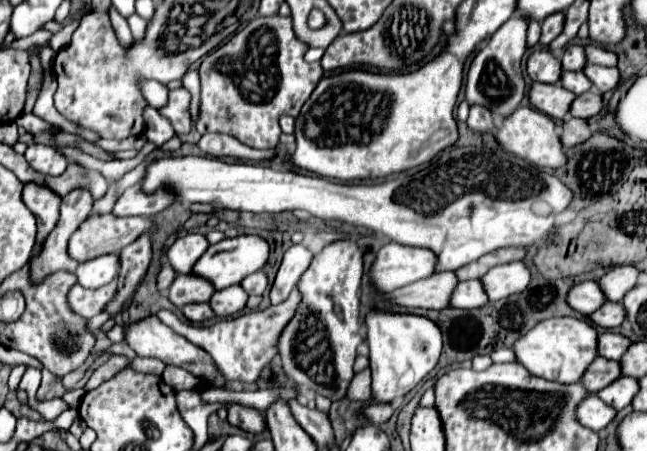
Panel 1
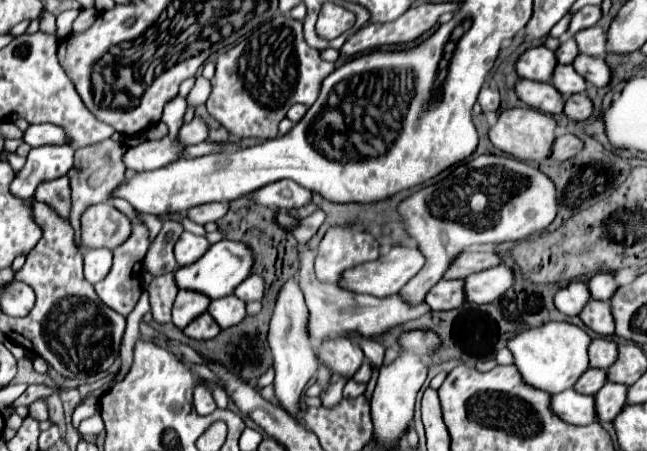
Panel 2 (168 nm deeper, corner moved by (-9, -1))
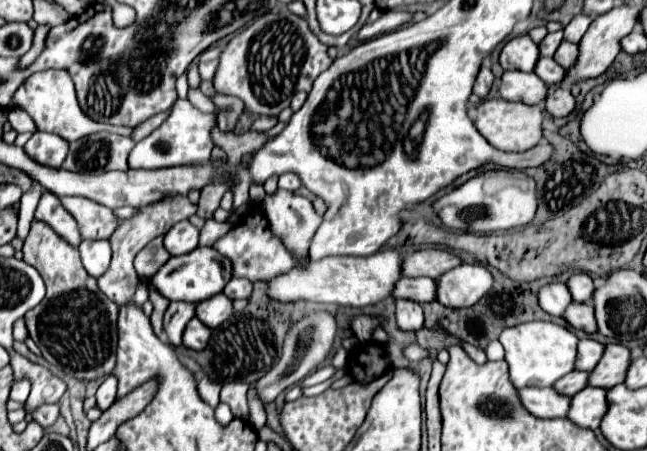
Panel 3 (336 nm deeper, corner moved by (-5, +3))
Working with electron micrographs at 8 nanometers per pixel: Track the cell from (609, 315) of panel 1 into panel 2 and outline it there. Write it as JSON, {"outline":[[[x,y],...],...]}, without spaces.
{"outline":[[[589,300],[587,308],[583,308],[583,312],[579,314],[579,318],[583,320],[583,324],[587,328],[591,328],[593,332],[601,334],[601,336],[613,336],[615,324],[613,324],[613,316],[611,316],[611,306],[609,302],[599,302],[599,300]]]}

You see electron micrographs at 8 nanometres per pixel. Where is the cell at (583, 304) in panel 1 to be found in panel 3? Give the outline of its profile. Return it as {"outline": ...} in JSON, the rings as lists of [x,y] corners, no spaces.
{"outline":[[[553,282],[547,284],[539,290],[539,304],[545,312],[553,314],[553,316],[561,316],[565,312],[565,308],[573,302],[571,292],[567,292],[567,284],[563,282]]]}

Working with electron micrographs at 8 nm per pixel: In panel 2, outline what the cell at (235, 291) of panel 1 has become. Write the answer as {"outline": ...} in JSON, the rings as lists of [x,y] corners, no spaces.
{"outline":[[[231,294],[231,296],[219,298],[219,300],[211,300],[207,312],[213,316],[213,320],[221,328],[231,328],[245,318],[245,302],[241,302],[239,298],[235,298]]]}

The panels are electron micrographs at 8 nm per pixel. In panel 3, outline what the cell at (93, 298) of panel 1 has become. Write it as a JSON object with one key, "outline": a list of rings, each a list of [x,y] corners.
{"outline":[[[175,196],[175,198],[167,198],[161,200],[159,204],[149,204],[139,208],[139,216],[133,216],[129,220],[121,220],[119,228],[113,232],[113,236],[109,238],[111,248],[113,248],[113,258],[111,258],[111,266],[109,270],[97,278],[99,282],[99,290],[105,292],[107,298],[111,298],[115,304],[119,306],[127,306],[133,300],[133,294],[137,290],[139,284],[139,276],[133,268],[133,260],[137,256],[137,252],[147,246],[153,238],[165,234],[173,224],[177,224],[179,220],[185,220],[189,216],[193,216],[197,212],[197,206],[193,206],[185,196]]]}

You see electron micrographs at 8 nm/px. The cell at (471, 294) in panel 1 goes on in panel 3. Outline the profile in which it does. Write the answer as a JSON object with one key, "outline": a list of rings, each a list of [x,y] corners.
{"outline":[[[401,276],[399,284],[395,286],[393,298],[399,296],[407,296],[409,300],[415,302],[433,302],[437,298],[437,282],[435,280],[427,280],[427,278],[407,278]]]}

